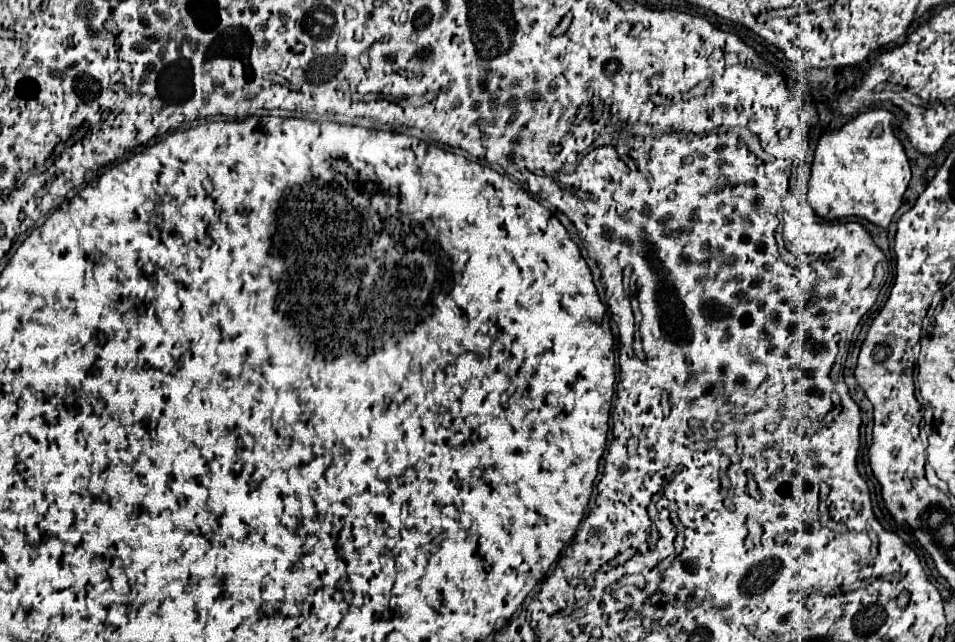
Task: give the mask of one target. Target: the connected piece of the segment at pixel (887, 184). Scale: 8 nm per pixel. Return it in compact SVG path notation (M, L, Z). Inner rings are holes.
M869 109L851 117L833 131L823 131L811 167L807 200L815 213L827 221L841 217L865 217L889 227L911 179L903 143L893 131L895 115L887 109Z

